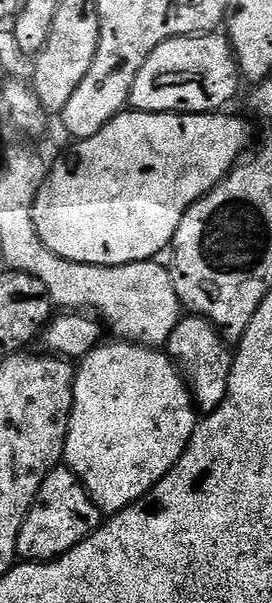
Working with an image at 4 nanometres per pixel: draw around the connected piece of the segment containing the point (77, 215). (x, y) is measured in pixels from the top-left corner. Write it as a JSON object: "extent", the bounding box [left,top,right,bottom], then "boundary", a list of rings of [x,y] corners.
{"extent":[32,110,252,266],"boundary":[[[125,110],[115,116],[105,128],[98,130],[98,134],[94,134],[94,138],[86,138],[73,143],[71,145],[73,148],[53,168],[51,165],[47,169],[44,185],[34,194],[32,221],[34,222],[34,230],[38,230],[38,238],[42,238],[42,246],[46,246],[46,250],[58,254],[58,258],[66,258],[75,264],[122,266],[143,260],[156,260],[159,257],[159,252],[163,248],[165,251],[171,245],[172,239],[176,237],[176,231],[184,215],[208,192],[216,189],[223,182],[224,177],[237,164],[241,163],[242,157],[249,151],[248,143],[252,140],[251,126],[242,117],[227,116],[228,114],[224,110],[218,112],[137,112]]]}

